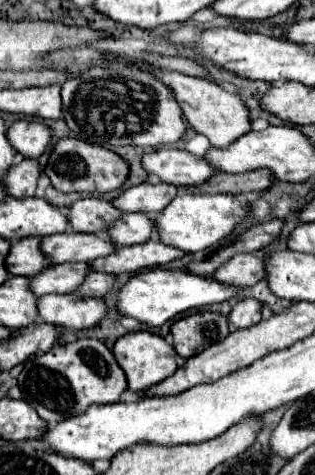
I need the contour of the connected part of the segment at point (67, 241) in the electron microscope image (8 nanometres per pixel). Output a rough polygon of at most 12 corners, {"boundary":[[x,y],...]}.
{"boundary":[[65,231],[41,239],[51,265],[87,263],[115,247],[101,235]]}

